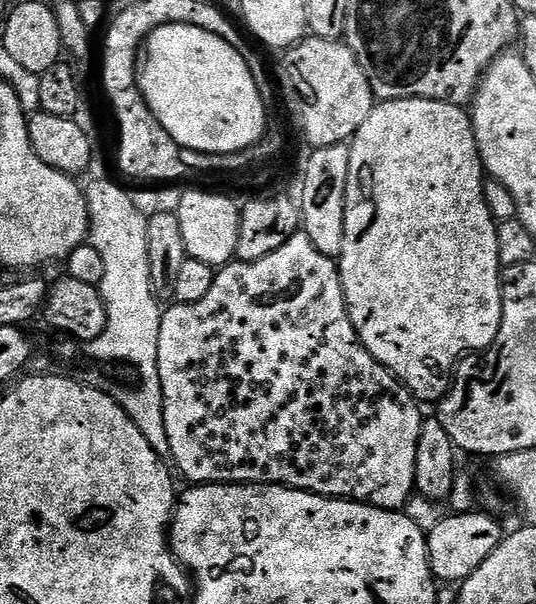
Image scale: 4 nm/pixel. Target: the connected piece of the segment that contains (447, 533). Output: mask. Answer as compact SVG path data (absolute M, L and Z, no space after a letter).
M452 512L451 517L440 516L439 522L427 533L427 550L429 551L429 563L431 564L431 576L436 582L455 581L461 583L476 565L485 563L493 551L503 542L505 529L499 526L499 521L490 512L475 513Z

